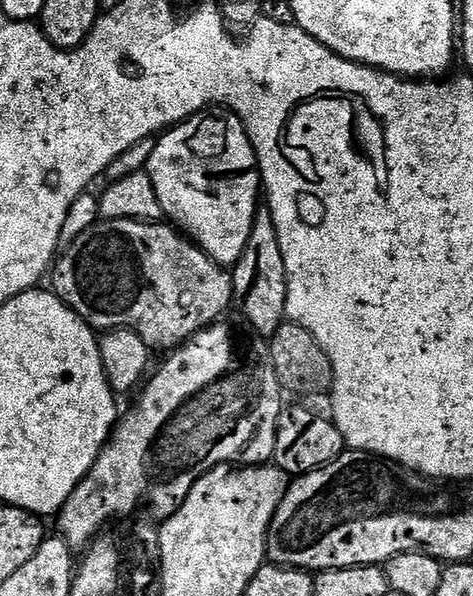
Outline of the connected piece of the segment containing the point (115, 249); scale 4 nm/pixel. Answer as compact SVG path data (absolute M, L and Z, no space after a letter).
M102 220L76 238L57 257L52 268L55 296L77 316L98 330L130 328L151 350L173 350L191 340L197 332L221 321L234 300L231 273L203 252L193 240L166 222Z

